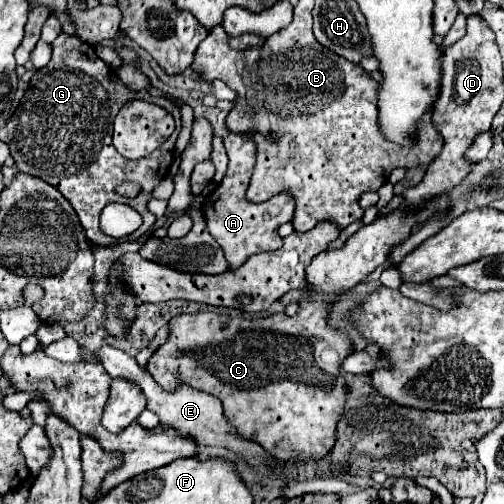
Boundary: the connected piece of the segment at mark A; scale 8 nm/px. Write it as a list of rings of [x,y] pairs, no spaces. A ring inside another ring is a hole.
[[[232,133],[224,139],[224,147],[230,157],[228,171],[226,171],[224,179],[220,181],[220,185],[202,203],[202,213],[206,217],[206,227],[208,227],[210,235],[218,241],[218,245],[222,247],[222,251],[226,255],[228,271],[234,271],[254,253],[280,249],[282,237],[278,235],[278,227],[286,221],[292,221],[294,205],[292,205],[292,197],[288,197],[286,193],[280,193],[258,205],[246,201],[244,193],[246,193],[246,187],[250,183],[250,175],[252,175],[252,169],[256,163],[256,147],[254,147],[252,139],[232,135]]]

